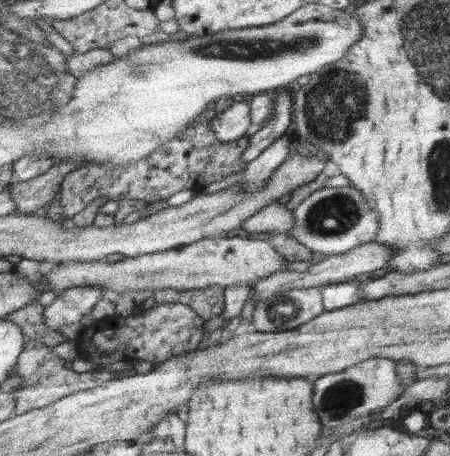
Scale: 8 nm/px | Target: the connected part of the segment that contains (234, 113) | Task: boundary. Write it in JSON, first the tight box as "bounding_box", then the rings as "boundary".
{"bounding_box":[215,101,253,142],"boundary":[[[245,101],[235,102],[231,108],[220,113],[215,119],[215,131],[224,142],[235,141],[245,136],[253,128],[251,105]]]}

